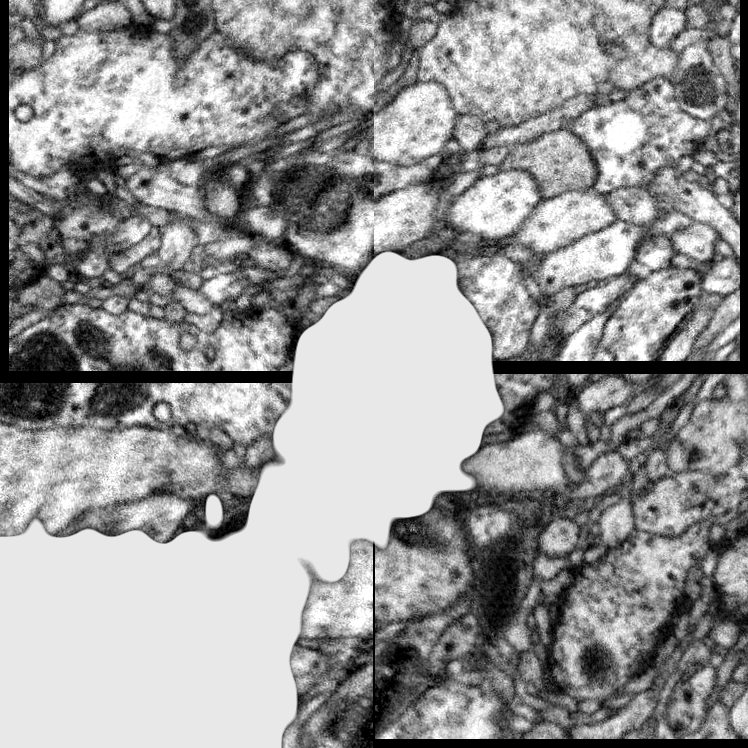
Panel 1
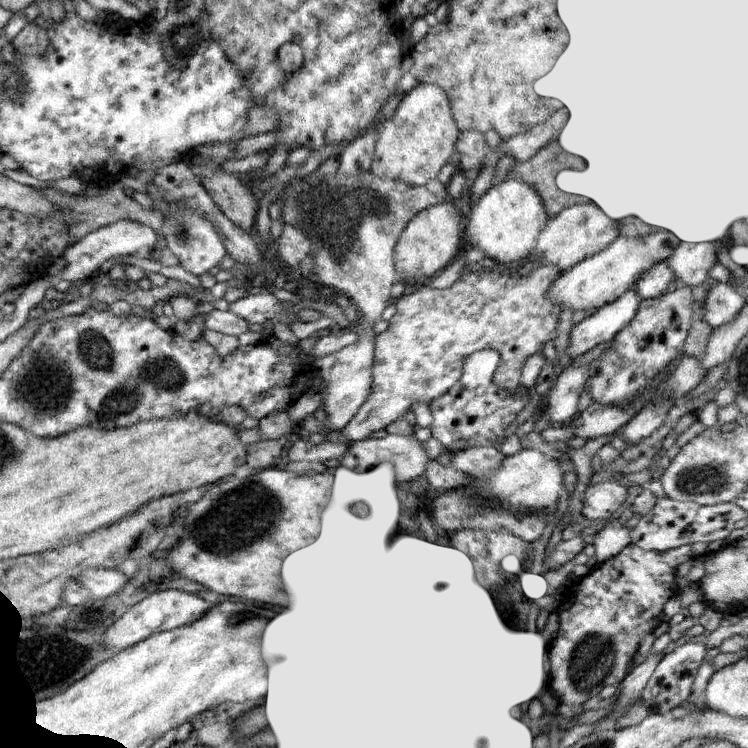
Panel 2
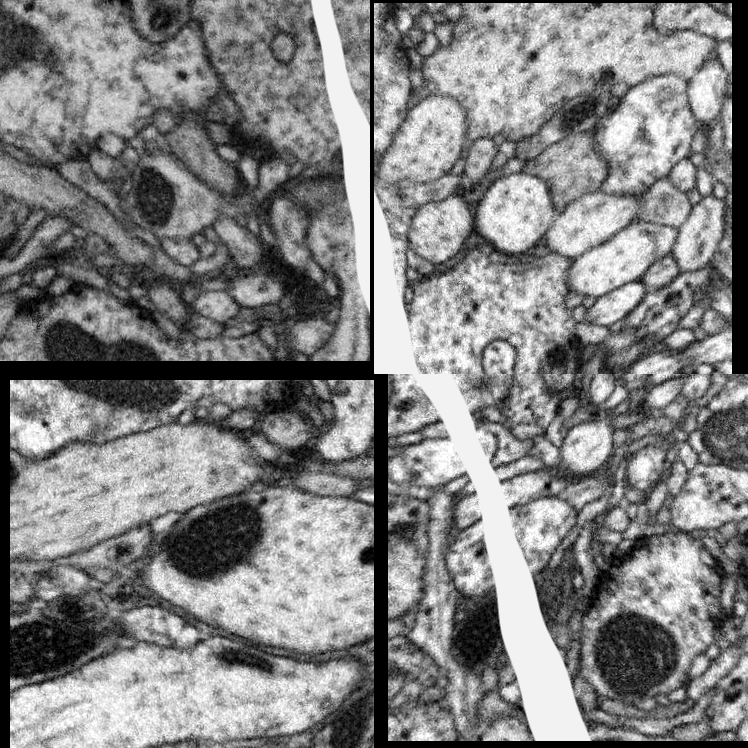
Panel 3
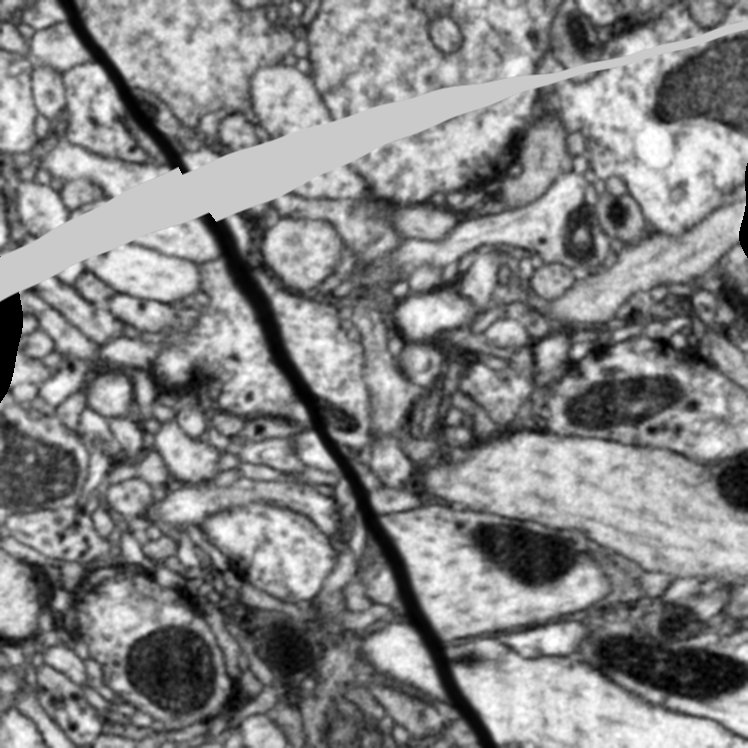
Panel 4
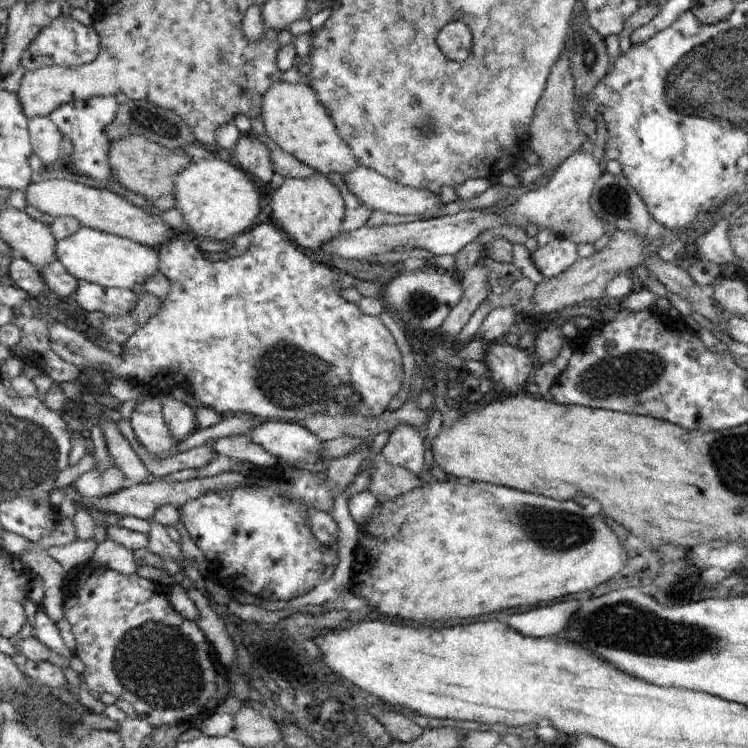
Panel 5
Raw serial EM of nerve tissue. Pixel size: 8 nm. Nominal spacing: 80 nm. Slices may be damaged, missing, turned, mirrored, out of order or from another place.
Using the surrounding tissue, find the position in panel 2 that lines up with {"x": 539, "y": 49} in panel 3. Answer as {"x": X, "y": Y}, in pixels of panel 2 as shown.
{"x": 530, "y": 49}

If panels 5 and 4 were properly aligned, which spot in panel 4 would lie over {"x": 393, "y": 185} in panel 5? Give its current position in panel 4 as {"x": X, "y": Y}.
{"x": 389, "y": 206}

